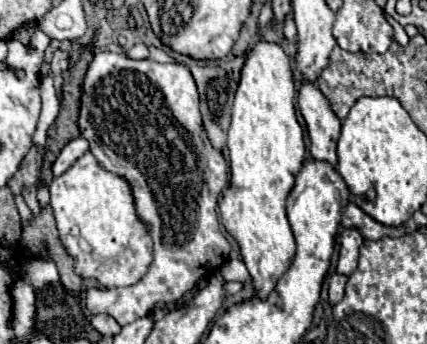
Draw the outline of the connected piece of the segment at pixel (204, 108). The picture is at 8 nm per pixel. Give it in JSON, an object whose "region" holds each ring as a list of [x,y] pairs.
{"region":[[[236,56],[234,60],[220,60],[216,68],[200,66],[200,64],[196,64],[196,60],[192,60],[190,70],[192,70],[192,76],[194,76],[198,92],[200,92],[200,112],[202,112],[202,120],[204,120],[204,130],[206,130],[212,146],[220,152],[226,148],[226,134],[228,134],[228,126],[230,126],[230,108],[232,108],[234,92],[238,88],[242,64],[244,64],[244,56]]]}

